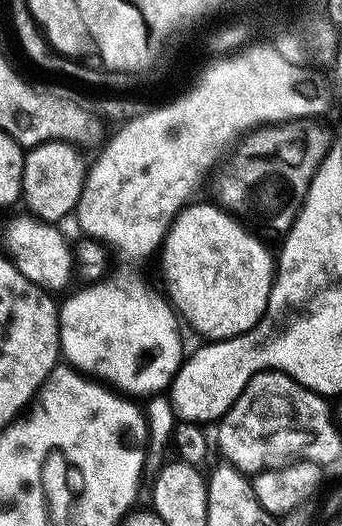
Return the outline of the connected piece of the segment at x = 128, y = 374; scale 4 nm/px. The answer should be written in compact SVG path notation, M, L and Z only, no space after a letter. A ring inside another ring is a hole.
M112 273L99 281L86 284L81 288L83 290L71 294L65 303L63 301L60 304L61 357L78 373L84 373L130 398L149 399L164 394L183 360L182 326L178 314L160 292L157 294L151 286L141 285L139 274Z

